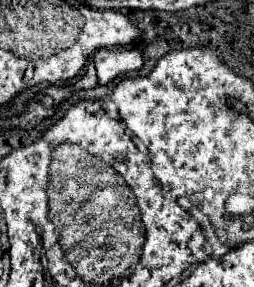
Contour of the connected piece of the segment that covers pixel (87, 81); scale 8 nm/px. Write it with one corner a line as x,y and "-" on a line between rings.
93,63
88,64
86,73
87,75
81,77
81,81
75,83
75,89
89,89
97,85
97,74

